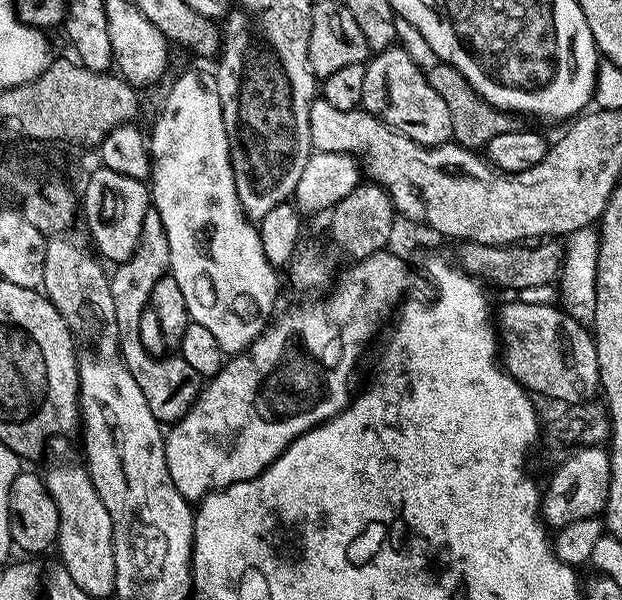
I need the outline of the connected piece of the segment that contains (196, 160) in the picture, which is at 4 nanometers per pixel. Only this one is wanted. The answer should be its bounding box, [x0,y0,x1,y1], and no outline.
[147,72,279,354]

